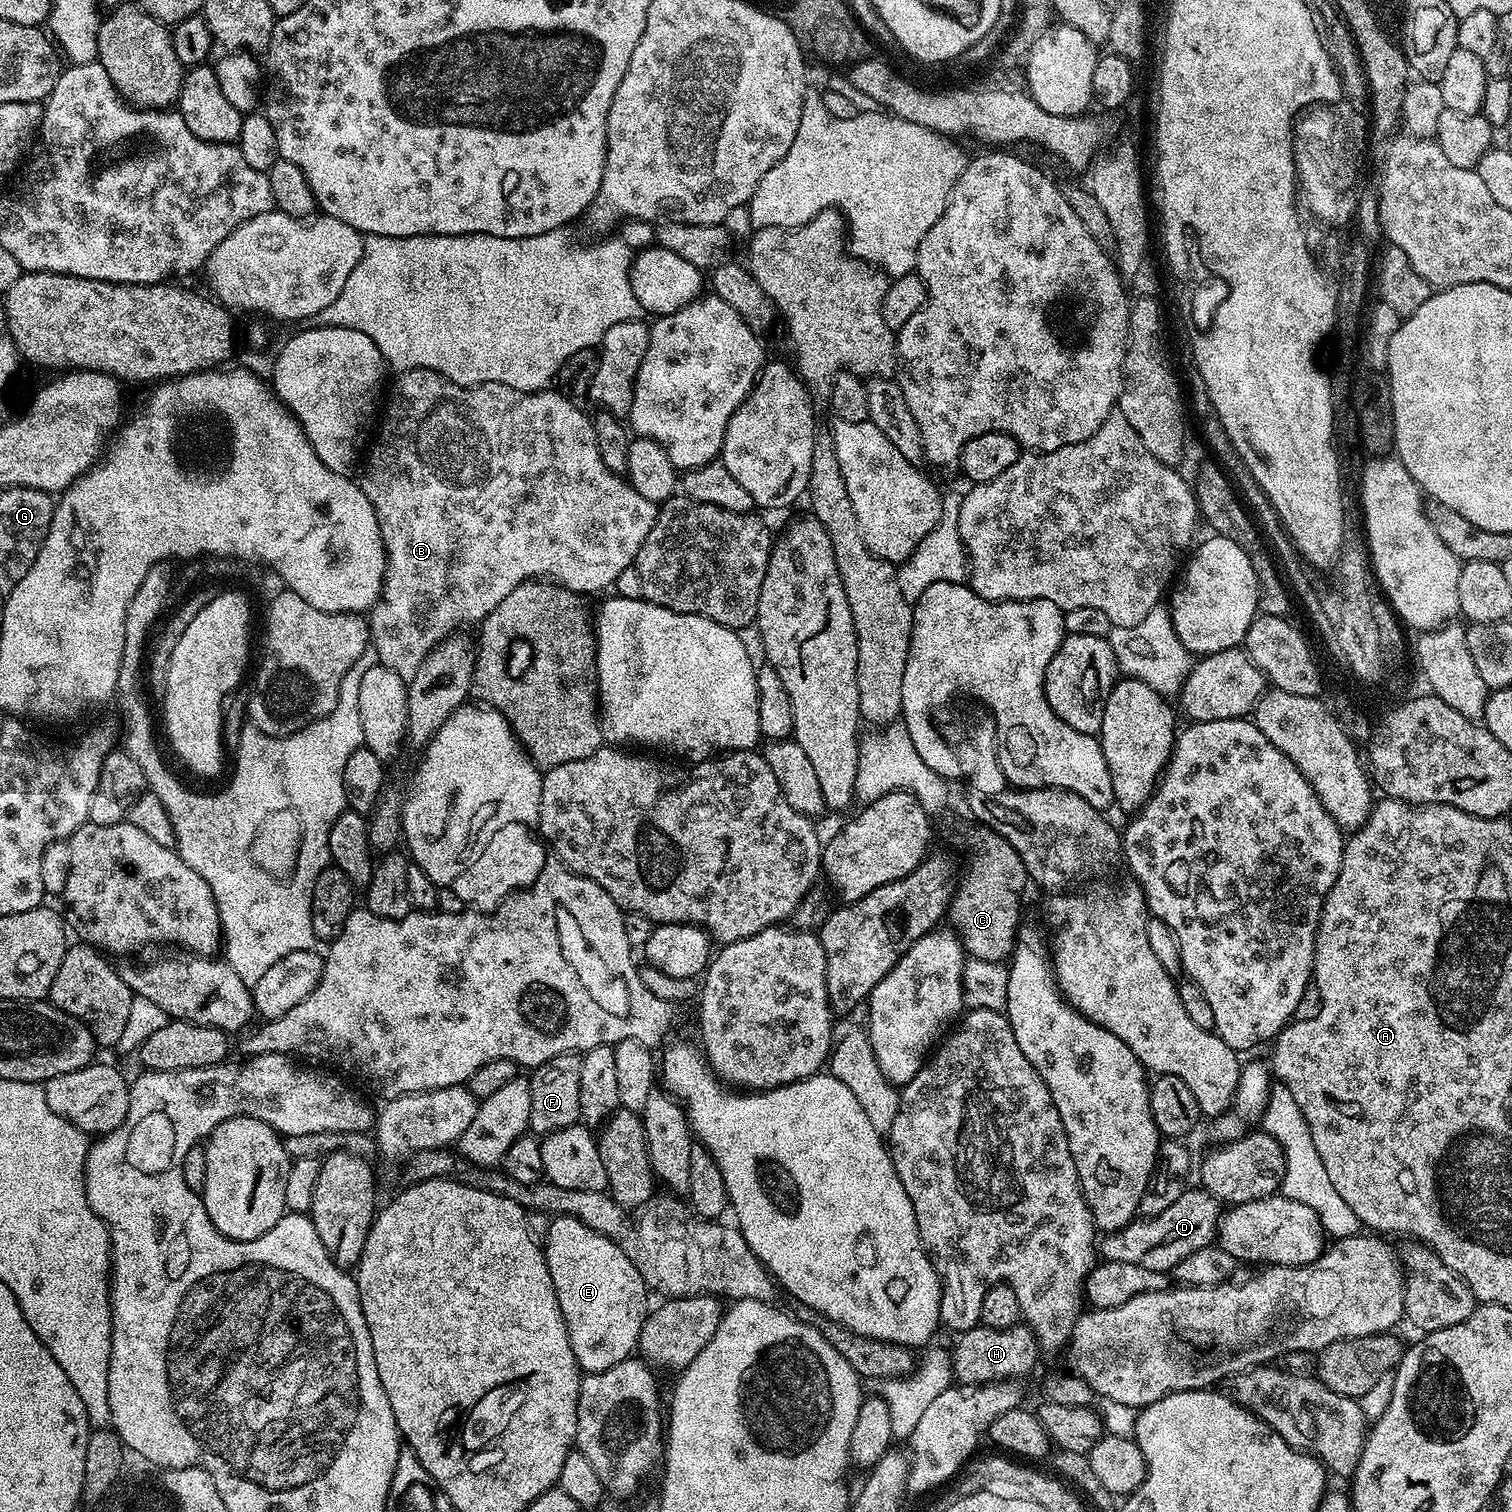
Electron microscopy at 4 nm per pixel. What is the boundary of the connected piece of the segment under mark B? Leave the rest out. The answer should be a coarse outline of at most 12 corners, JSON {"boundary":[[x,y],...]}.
{"boundary":[[410,368],[362,487],[404,681],[520,583],[635,565],[658,506],[559,391]]}

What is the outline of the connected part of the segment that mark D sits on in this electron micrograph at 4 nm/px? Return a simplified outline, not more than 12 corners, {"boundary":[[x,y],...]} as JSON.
{"boundary":[[1189,1187],[1099,1241],[1104,1260],[1171,1273],[1217,1239],[1222,1205]]}

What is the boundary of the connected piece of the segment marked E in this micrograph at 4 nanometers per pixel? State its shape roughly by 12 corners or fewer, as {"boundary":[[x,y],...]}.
{"boundary":[[553,1216],[542,1247],[585,1373],[637,1351],[650,1289],[606,1234]]}

